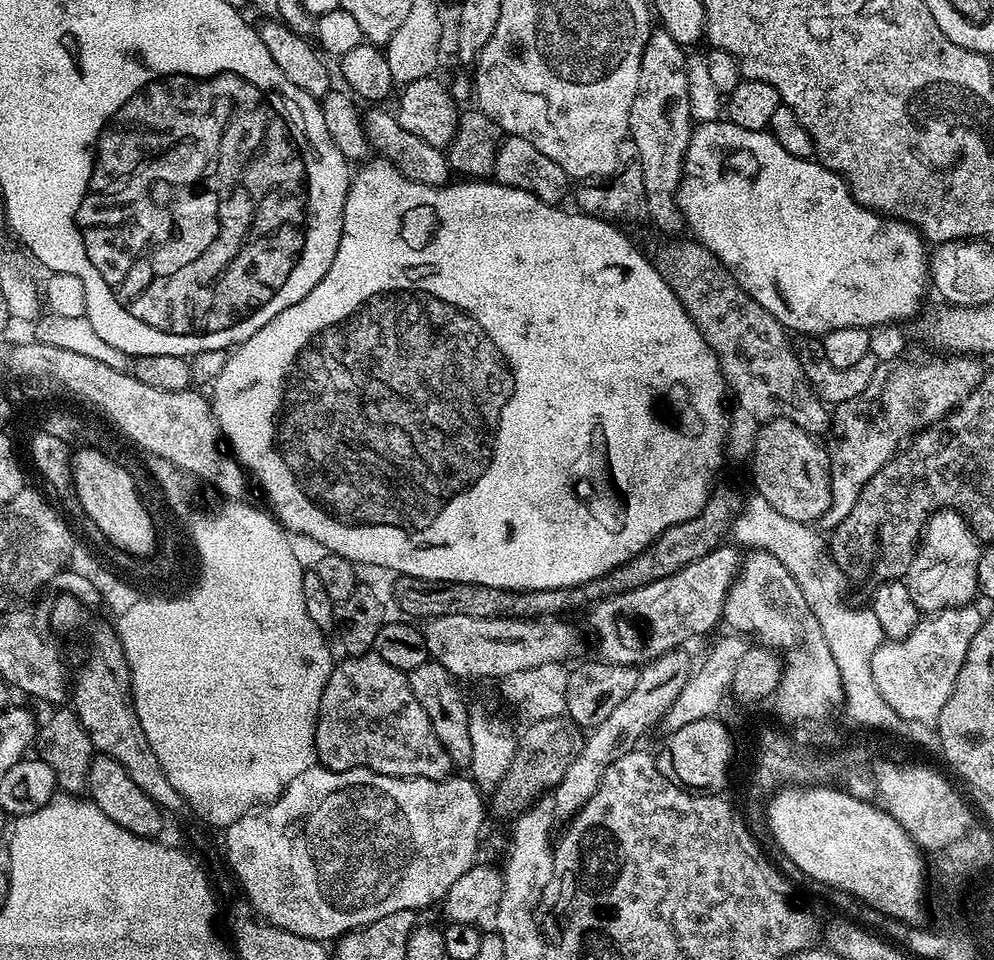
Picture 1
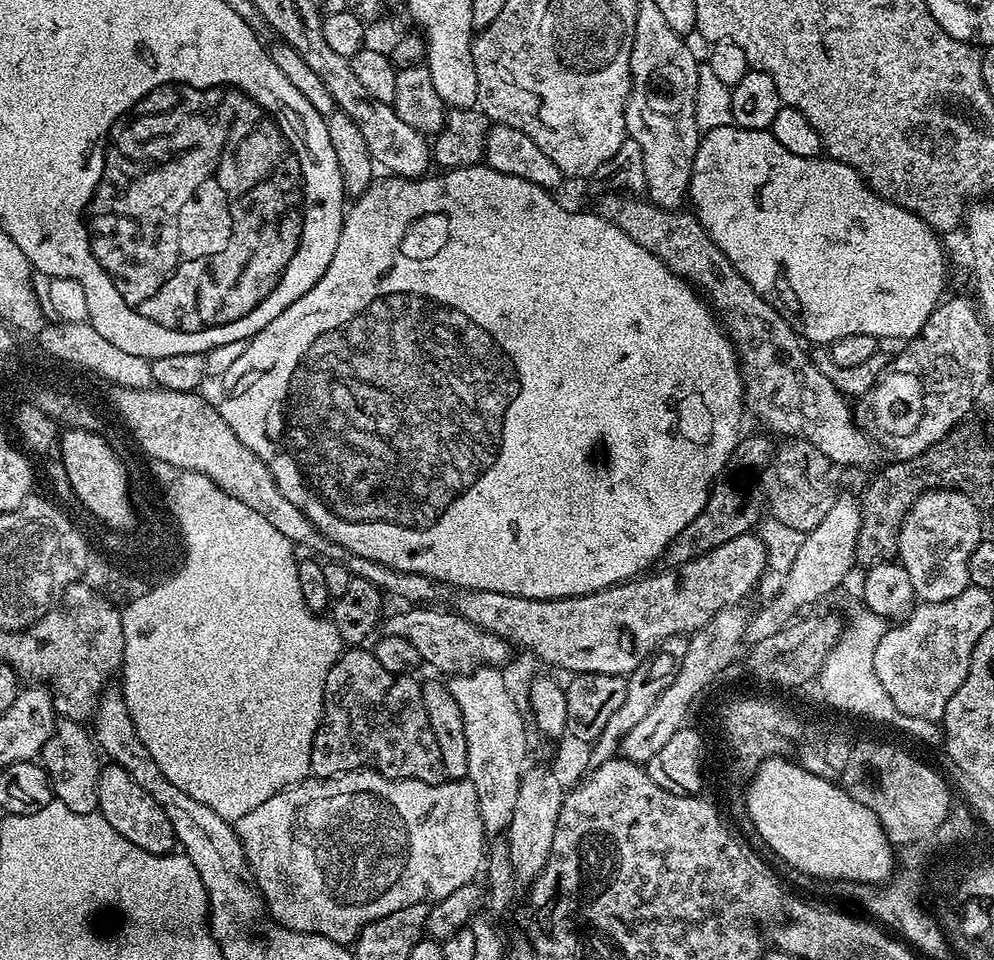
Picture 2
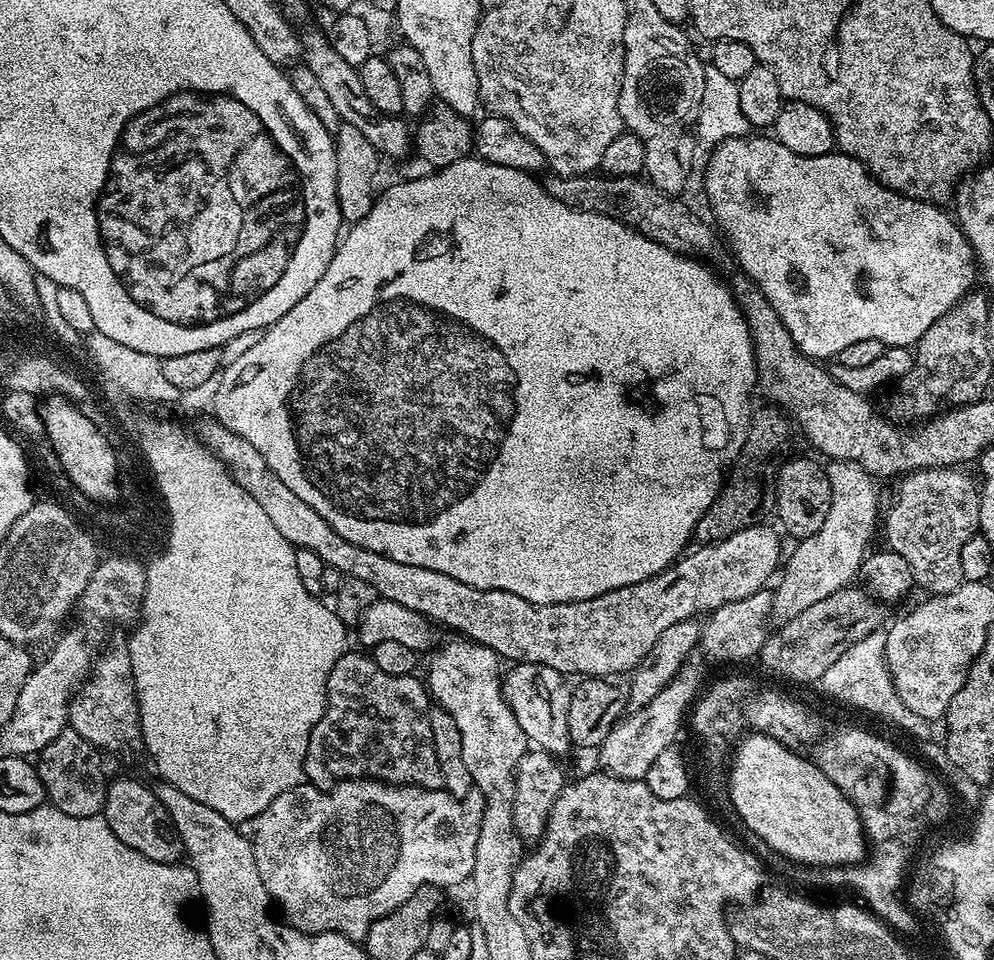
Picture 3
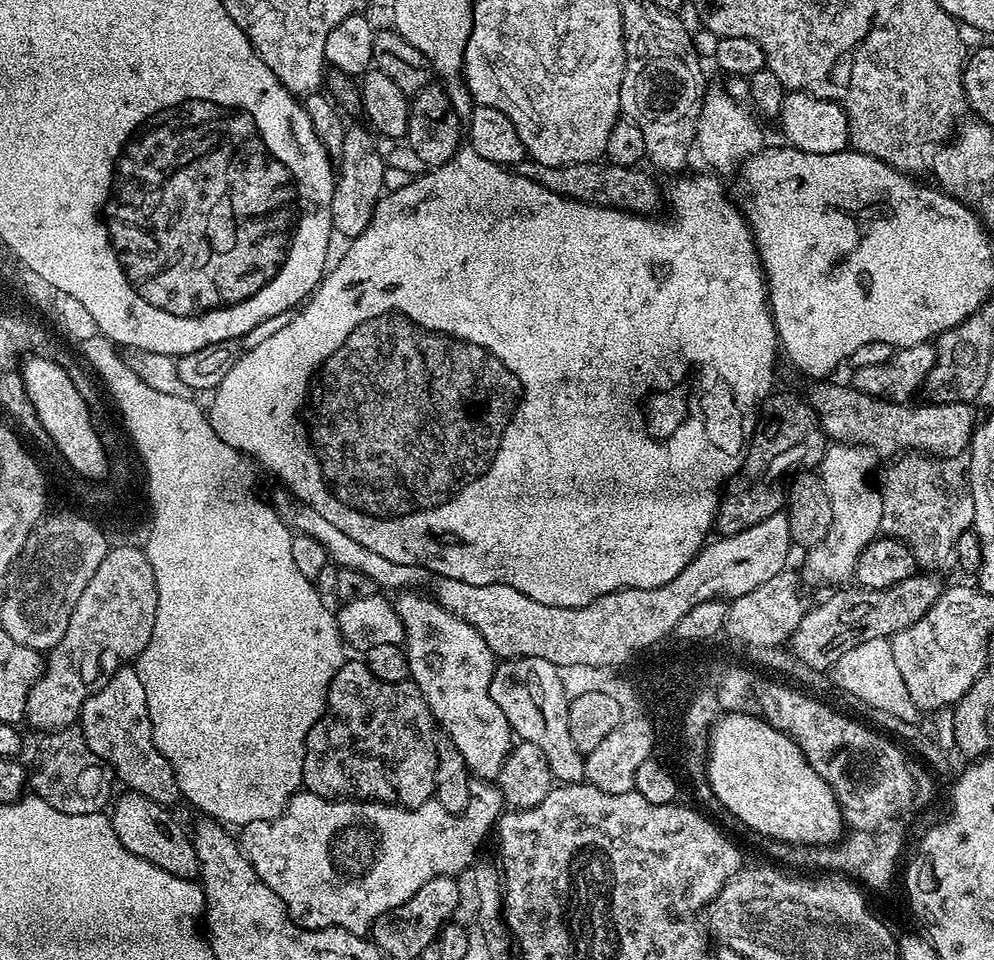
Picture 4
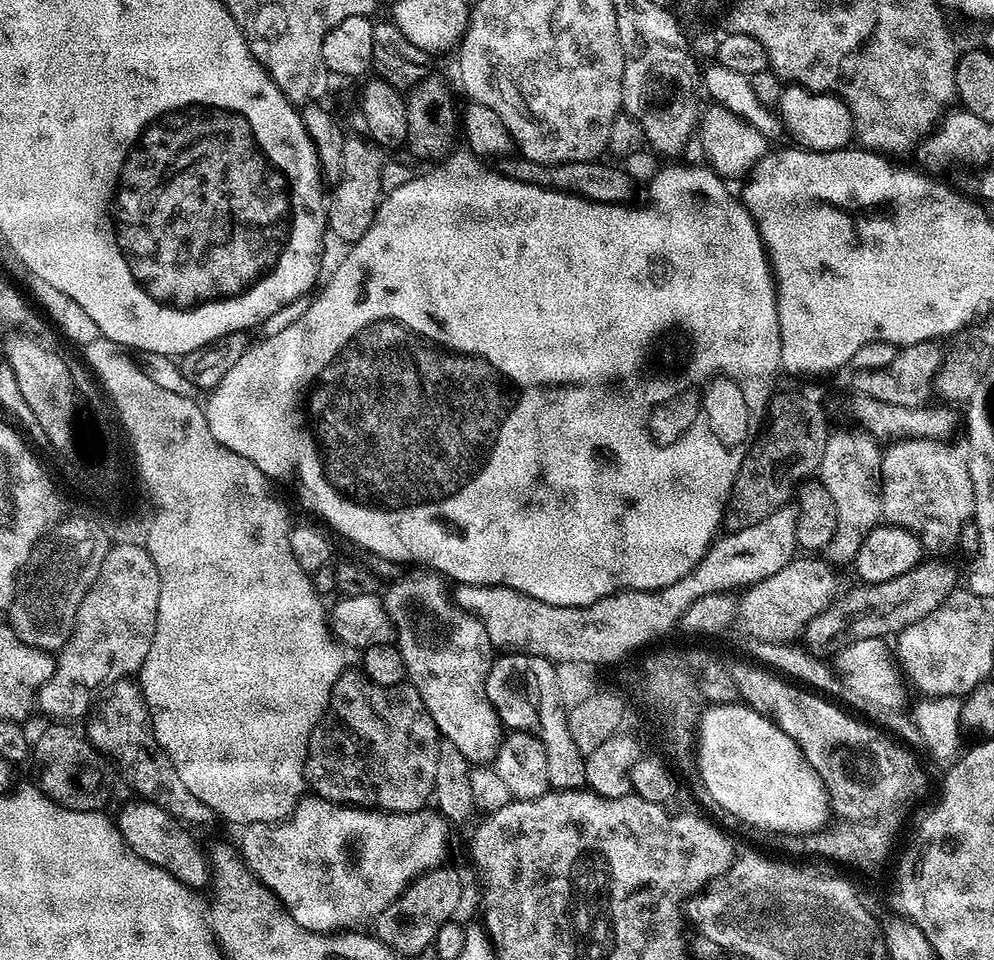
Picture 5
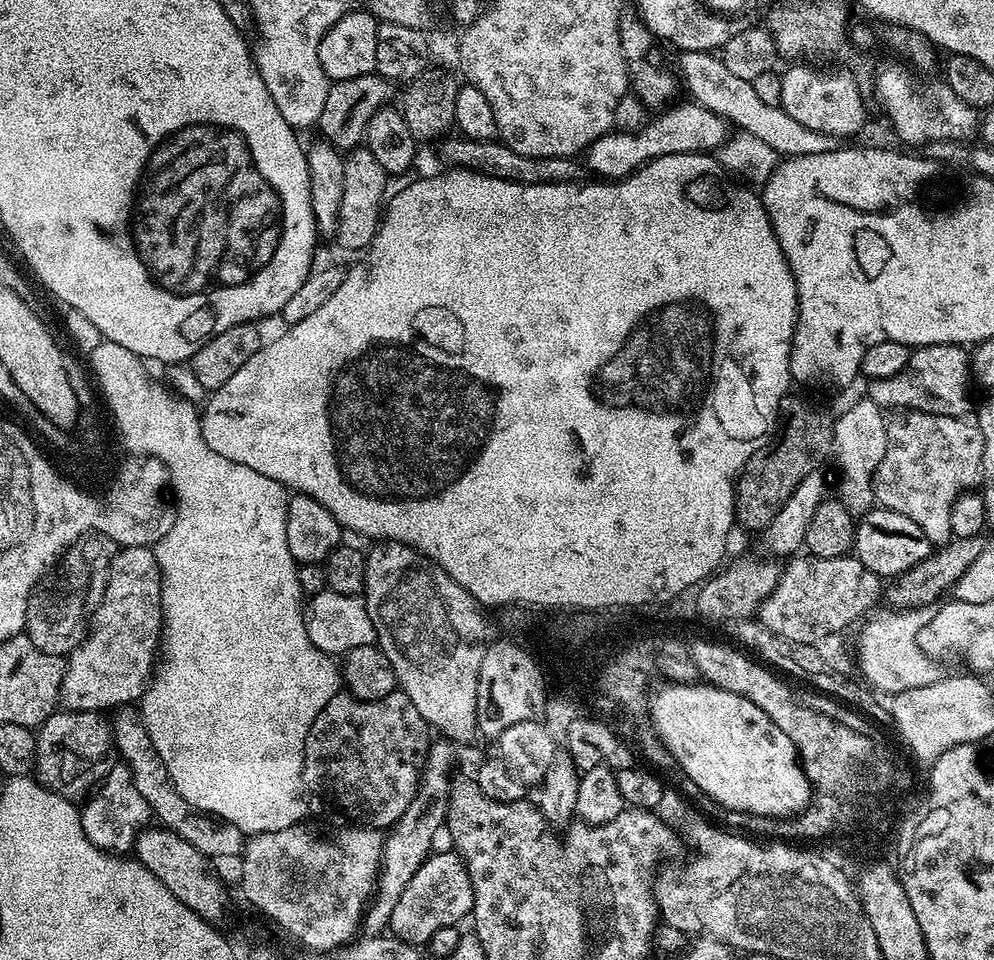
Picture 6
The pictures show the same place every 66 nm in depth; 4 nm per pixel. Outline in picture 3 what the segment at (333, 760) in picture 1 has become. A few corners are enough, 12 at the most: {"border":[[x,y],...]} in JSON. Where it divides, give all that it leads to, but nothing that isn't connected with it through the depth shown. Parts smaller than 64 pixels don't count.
{"border":[[345,651],[304,780],[443,789],[430,693]]}

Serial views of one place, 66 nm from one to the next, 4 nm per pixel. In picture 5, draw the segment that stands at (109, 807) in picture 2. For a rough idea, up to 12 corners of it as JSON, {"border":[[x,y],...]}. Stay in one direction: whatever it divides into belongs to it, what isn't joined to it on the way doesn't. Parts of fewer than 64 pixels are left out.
{"border":[[149,800],[122,809],[129,850],[187,888],[207,889],[195,835]]}

